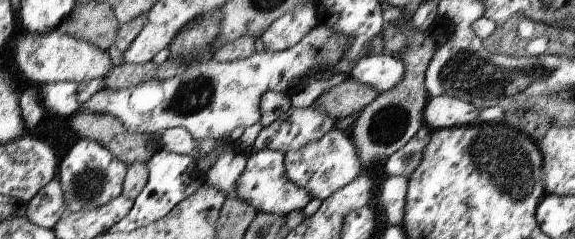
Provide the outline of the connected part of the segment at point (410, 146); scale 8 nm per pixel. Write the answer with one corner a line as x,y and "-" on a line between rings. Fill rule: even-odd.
422,124
416,135
388,158
384,165
387,175
405,177
409,180
422,161
422,151
430,143
433,130
429,125

